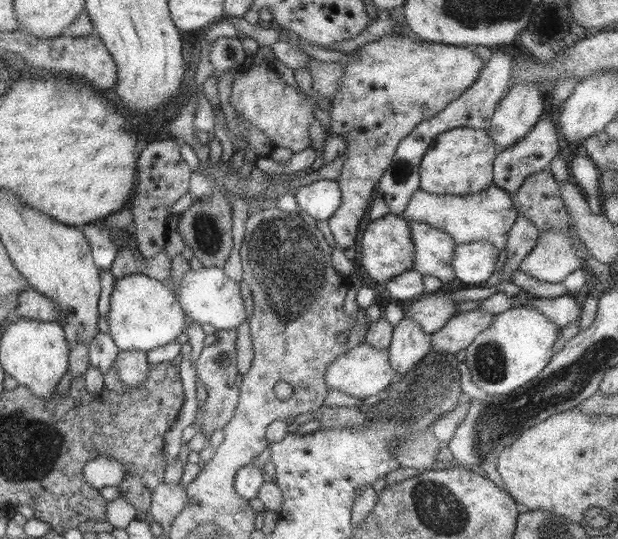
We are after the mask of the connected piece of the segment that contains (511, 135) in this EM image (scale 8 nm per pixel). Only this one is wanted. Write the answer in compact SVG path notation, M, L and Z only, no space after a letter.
M518 82L507 91L495 109L488 131L498 152L516 143L532 129L544 111L545 98L541 89L532 82Z

